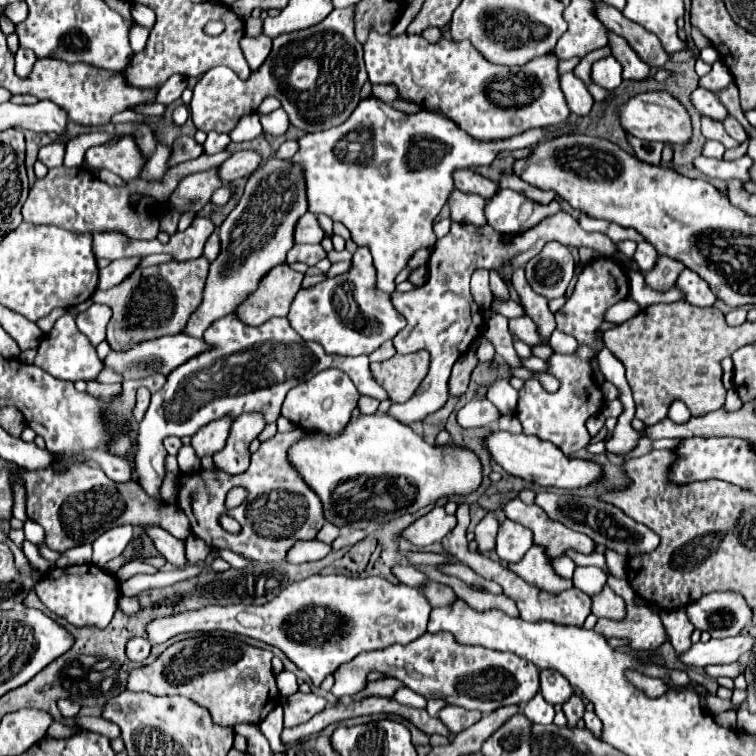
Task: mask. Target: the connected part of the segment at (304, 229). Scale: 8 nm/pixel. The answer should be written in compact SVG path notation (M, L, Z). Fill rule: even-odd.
M307 212L297 220L295 228L295 244L321 244L323 240L323 228L317 224L315 214Z

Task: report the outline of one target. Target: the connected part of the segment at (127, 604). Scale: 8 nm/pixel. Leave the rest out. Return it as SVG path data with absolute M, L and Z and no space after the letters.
M121 596L121 600L119 600L119 610L121 612L125 612L125 614L129 614L129 616L133 616L133 614L139 614L141 612L141 604L139 604L139 600L133 596L133 598L127 598L127 596Z

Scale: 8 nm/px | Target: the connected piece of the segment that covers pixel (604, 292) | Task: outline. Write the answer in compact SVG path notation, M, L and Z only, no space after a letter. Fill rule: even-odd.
M611 258L593 260L591 264L587 264L583 268L571 298L555 312L557 330L573 336L579 344L589 344L591 348L597 348L597 352L599 352L603 348L601 330L599 330L603 324L603 314L609 310L609 306L627 298L627 294L629 294L629 286L627 286L627 276L625 276L621 264L613 262Z

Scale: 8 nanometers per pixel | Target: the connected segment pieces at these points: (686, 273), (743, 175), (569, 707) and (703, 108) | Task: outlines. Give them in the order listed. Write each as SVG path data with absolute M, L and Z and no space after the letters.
M685 268L681 272L681 276L675 282L675 288L681 288L685 302L689 302L693 306L713 306L717 300L713 296L713 292L709 290L709 286L705 284L705 280L701 280L701 276L691 272L689 268Z
M701 154L695 160L701 160L701 166L697 166L697 168L707 168L709 178L721 178L721 180L739 178L743 182L749 180L747 170L753 164L753 160L749 156L741 156L737 160L725 160L725 158L707 158Z
M573 694L565 704L563 704L563 712L567 716L567 728L575 728L577 722L581 720L583 712L585 712L585 706L581 702L581 698L577 694Z
M697 88L691 94L691 100L695 104L695 108L699 110L701 116L709 116L713 120L725 120L725 116L729 116L727 108L721 104L721 100L717 98L715 92L705 90L705 88Z

